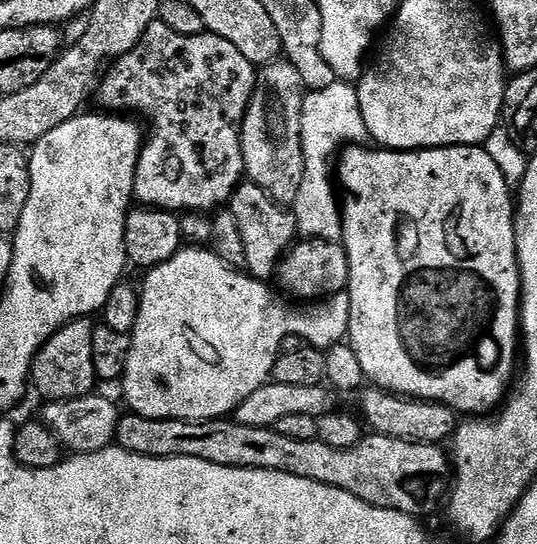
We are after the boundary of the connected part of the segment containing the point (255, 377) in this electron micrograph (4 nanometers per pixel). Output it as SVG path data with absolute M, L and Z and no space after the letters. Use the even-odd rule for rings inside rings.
M184 247L173 259L146 270L144 277L147 278L141 284L139 314L129 334L131 350L121 386L126 408L149 419L218 421L230 418L257 387L272 380L271 372L286 337L300 337L300 342L326 351L344 344L351 332L351 300L346 291L335 293L316 305L307 303L296 307L274 288L271 290L268 282L258 281L250 273L226 265L207 247Z

